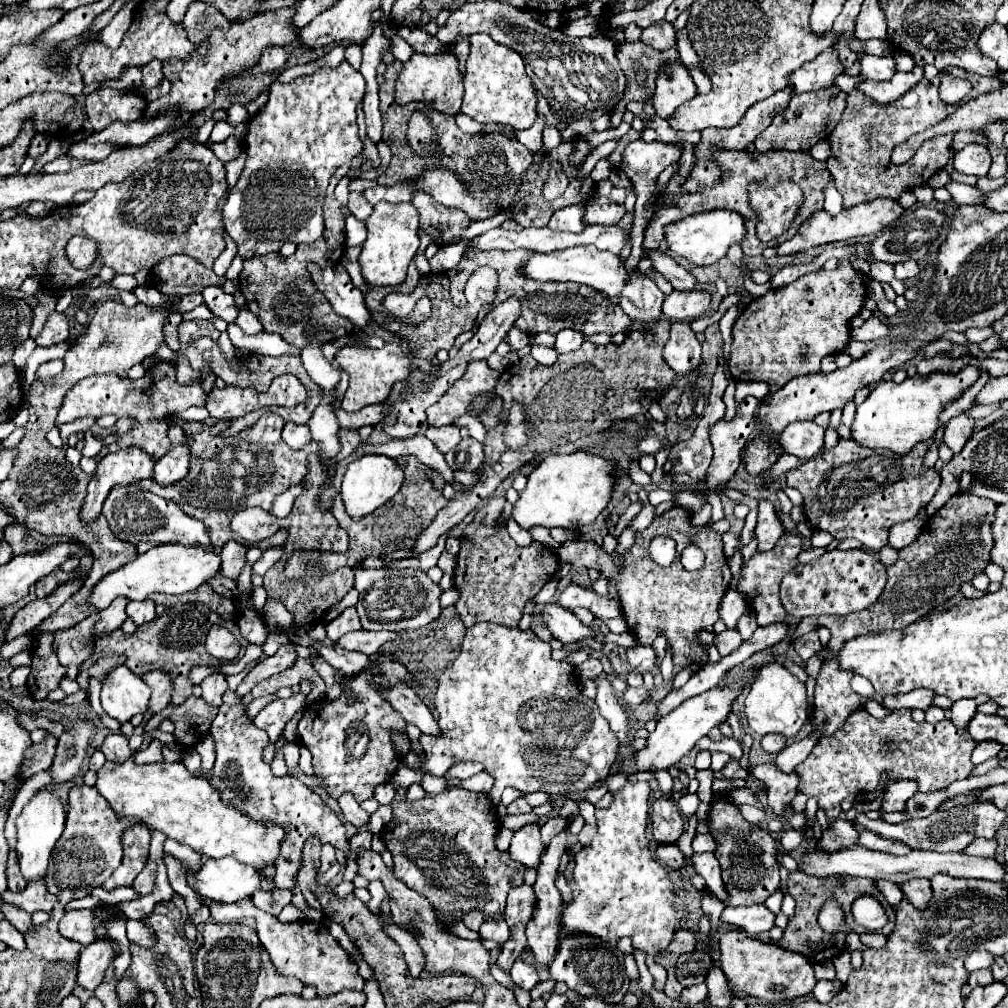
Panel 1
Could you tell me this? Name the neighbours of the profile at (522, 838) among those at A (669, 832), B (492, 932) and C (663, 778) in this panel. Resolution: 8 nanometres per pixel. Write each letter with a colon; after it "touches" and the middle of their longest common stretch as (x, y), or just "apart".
A: apart
B: apart
C: apart

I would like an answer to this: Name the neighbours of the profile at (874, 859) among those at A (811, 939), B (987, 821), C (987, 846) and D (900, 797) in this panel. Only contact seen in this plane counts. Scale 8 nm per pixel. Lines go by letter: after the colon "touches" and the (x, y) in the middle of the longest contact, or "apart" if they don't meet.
A: touches (837, 874)
B: touches (936, 850)
C: touches (976, 855)
D: apart

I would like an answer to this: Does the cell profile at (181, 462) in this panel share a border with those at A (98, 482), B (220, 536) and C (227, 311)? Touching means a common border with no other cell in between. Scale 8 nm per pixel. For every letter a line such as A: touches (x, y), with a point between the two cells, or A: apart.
A: touches (153, 468)
B: touches (164, 484)
C: apart

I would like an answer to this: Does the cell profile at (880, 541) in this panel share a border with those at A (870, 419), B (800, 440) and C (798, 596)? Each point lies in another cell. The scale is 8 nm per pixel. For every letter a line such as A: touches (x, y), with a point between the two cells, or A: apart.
A: touches (888, 448)
B: touches (813, 456)
C: touches (869, 550)

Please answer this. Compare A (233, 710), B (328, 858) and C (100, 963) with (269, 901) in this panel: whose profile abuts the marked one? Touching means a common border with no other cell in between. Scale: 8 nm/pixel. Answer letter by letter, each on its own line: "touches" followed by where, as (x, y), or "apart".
A: touches (282, 889)
B: apart
C: apart

